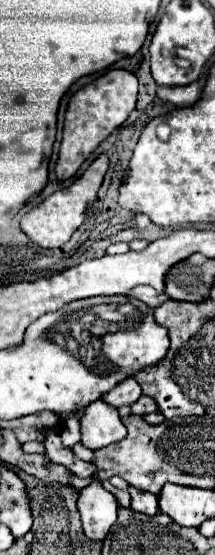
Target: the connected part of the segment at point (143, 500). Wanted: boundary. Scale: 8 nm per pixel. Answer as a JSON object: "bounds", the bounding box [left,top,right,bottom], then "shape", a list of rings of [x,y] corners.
{"bounds":[129,486,159,516],"shape":[[[129,486],[129,494],[131,494],[131,510],[135,512],[143,512],[149,516],[155,516],[159,512],[159,498],[151,492],[141,492],[139,488]]]}

